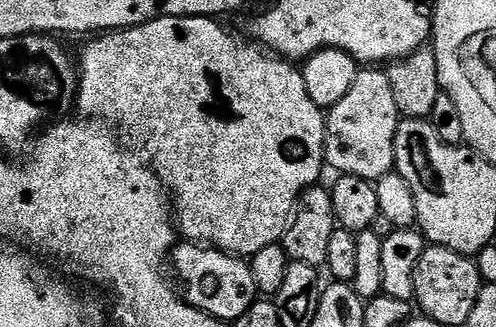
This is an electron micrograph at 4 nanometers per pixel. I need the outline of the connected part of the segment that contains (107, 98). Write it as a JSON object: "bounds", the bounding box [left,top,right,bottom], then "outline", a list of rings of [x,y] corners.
{"bounds":[74,16,326,256],"outline":[[[205,16],[205,17],[203,17],[203,18],[156,18],[156,19],[155,19],[155,20],[153,20],[153,21],[152,21],[152,22],[147,22],[147,23],[146,23],[146,24],[142,24],[142,25],[141,25],[141,26],[129,26],[129,27],[127,27],[127,28],[125,28],[125,29],[123,29],[123,30],[113,30],[113,31],[111,31],[111,32],[104,32],[104,33],[101,33],[101,34],[100,34],[100,35],[99,35],[99,36],[96,36],[96,37],[93,37],[93,38],[92,38],[92,39],[91,39],[91,40],[88,40],[88,41],[92,41],[92,40],[93,40],[93,42],[88,42],[88,43],[86,43],[86,44],[85,44],[85,46],[84,46],[84,51],[82,51],[82,52],[81,52],[81,54],[80,54],[80,58],[79,58],[79,54],[78,54],[78,85],[77,85],[77,87],[76,87],[76,97],[75,97],[75,99],[74,99],[74,102],[75,102],[75,105],[77,105],[77,104],[78,104],[78,105],[80,105],[80,110],[81,110],[81,112],[82,112],[82,113],[84,113],[84,114],[81,114],[81,115],[83,115],[83,117],[84,117],[84,118],[85,118],[85,119],[88,119],[88,120],[103,120],[103,121],[104,121],[104,122],[105,122],[105,123],[108,123],[108,124],[112,124],[112,123],[110,123],[110,122],[117,122],[117,124],[118,124],[118,125],[120,125],[120,126],[136,126],[136,125],[138,125],[138,124],[139,124],[139,122],[141,122],[141,124],[142,124],[142,125],[144,125],[144,126],[148,126],[148,130],[149,130],[149,132],[150,132],[150,133],[152,133],[152,134],[153,134],[153,136],[154,136],[154,137],[156,137],[156,164],[154,164],[154,171],[155,171],[155,174],[156,174],[156,177],[158,177],[158,178],[159,178],[159,183],[160,183],[160,185],[161,185],[161,187],[163,187],[163,189],[164,189],[164,190],[165,190],[165,191],[166,191],[166,194],[167,194],[167,197],[168,197],[168,198],[169,198],[169,199],[170,199],[170,210],[171,210],[171,213],[172,213],[172,214],[173,214],[173,215],[174,215],[174,214],[175,214],[175,213],[176,213],[176,221],[174,221],[174,226],[175,226],[175,228],[176,228],[176,230],[177,230],[177,231],[179,231],[179,233],[180,233],[180,234],[181,234],[181,235],[183,235],[183,237],[184,237],[184,238],[185,238],[185,239],[187,239],[187,241],[189,241],[189,242],[198,242],[198,243],[201,243],[201,244],[203,244],[203,245],[205,245],[205,246],[215,246],[215,247],[216,247],[216,249],[217,249],[217,250],[225,250],[225,252],[226,252],[226,253],[228,253],[228,254],[235,254],[235,255],[237,255],[237,256],[251,256],[251,255],[253,255],[253,254],[257,254],[257,253],[258,253],[258,252],[262,252],[262,248],[266,248],[266,247],[267,247],[267,246],[275,246],[275,245],[277,245],[277,243],[279,243],[279,242],[280,242],[280,241],[281,241],[281,239],[283,239],[283,236],[284,236],[284,231],[285,231],[285,230],[287,230],[287,229],[288,229],[288,223],[289,223],[289,222],[291,222],[291,221],[292,221],[292,219],[293,219],[293,217],[294,217],[294,211],[295,211],[295,209],[296,209],[296,201],[297,201],[297,200],[299,200],[299,198],[300,198],[300,193],[301,193],[301,192],[302,192],[302,191],[303,191],[303,190],[308,190],[308,189],[310,189],[310,188],[311,188],[311,187],[312,187],[312,186],[314,186],[314,185],[317,185],[317,183],[319,183],[319,182],[320,182],[320,181],[321,181],[321,179],[320,179],[320,173],[322,173],[322,172],[323,172],[323,170],[326,170],[326,163],[325,163],[325,161],[324,161],[324,119],[325,119],[325,117],[326,117],[326,114],[325,114],[325,111],[323,111],[323,110],[321,110],[321,108],[320,108],[320,106],[319,106],[319,105],[318,105],[318,104],[314,104],[314,100],[310,100],[310,92],[306,92],[306,80],[305,80],[305,79],[304,79],[304,76],[303,76],[303,73],[301,73],[301,71],[300,71],[300,70],[299,70],[299,69],[297,69],[297,67],[296,67],[296,70],[295,70],[295,68],[294,68],[294,67],[292,67],[292,66],[295,66],[295,65],[293,65],[293,63],[292,63],[292,62],[291,62],[291,61],[289,61],[289,59],[287,59],[287,58],[281,58],[281,57],[280,57],[280,55],[279,55],[279,54],[277,54],[277,53],[275,53],[275,52],[273,52],[273,51],[271,51],[271,50],[269,50],[269,49],[268,49],[268,47],[267,47],[267,46],[265,46],[265,45],[263,45],[263,44],[261,44],[261,43],[259,43],[259,42],[257,42],[257,41],[255,41],[255,40],[249,40],[249,39],[248,39],[248,38],[247,38],[247,37],[245,37],[245,35],[244,35],[244,34],[243,34],[243,33],[241,33],[241,34],[242,34],[242,35],[240,35],[240,34],[235,34],[235,32],[234,32],[234,31],[232,31],[232,30],[227,30],[227,28],[226,28],[226,27],[224,27],[224,26],[219,26],[219,24],[218,24],[218,23],[216,23],[216,22],[219,22],[219,21],[217,21],[217,19],[216,19],[216,18],[215,18],[215,17],[212,17],[212,16]]]}

